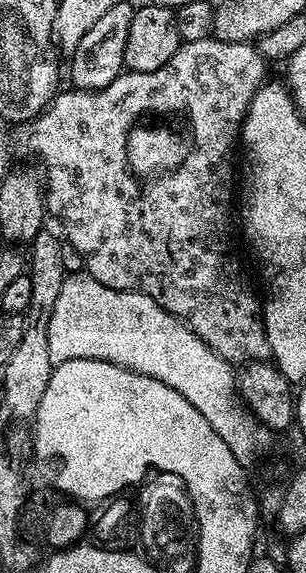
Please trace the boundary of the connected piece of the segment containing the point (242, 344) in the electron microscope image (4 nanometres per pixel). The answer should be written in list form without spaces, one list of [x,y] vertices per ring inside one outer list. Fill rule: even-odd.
[[[215,37],[193,43],[181,42],[174,57],[170,57],[170,61],[162,65],[162,69],[121,73],[112,84],[106,85],[99,91],[61,90],[46,110],[34,119],[31,124],[32,132],[28,135],[28,143],[20,143],[16,147],[20,154],[36,155],[44,164],[45,210],[51,218],[60,217],[66,233],[65,240],[74,245],[84,257],[85,270],[108,288],[141,292],[157,301],[158,305],[162,305],[171,315],[183,319],[207,347],[214,349],[214,353],[218,353],[218,357],[233,365],[262,363],[272,359],[261,296],[256,296],[252,292],[251,285],[246,280],[240,279],[240,263],[236,260],[235,249],[232,248],[232,158],[236,155],[236,147],[242,135],[244,118],[248,116],[248,108],[252,106],[256,90],[265,82],[264,66],[266,66],[264,56],[251,42],[224,43]],[[182,147],[200,147],[200,149],[204,147],[204,195],[202,195],[204,201],[194,203],[194,197],[186,199],[186,191],[180,193],[182,191],[180,171],[176,171],[176,175],[172,177],[172,167],[180,169]]]

